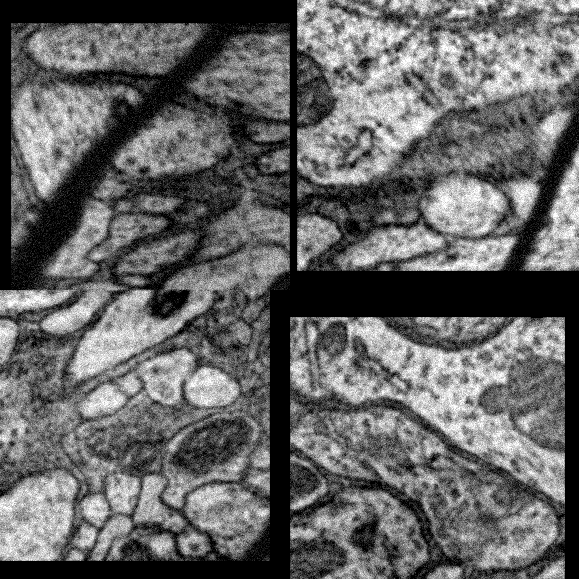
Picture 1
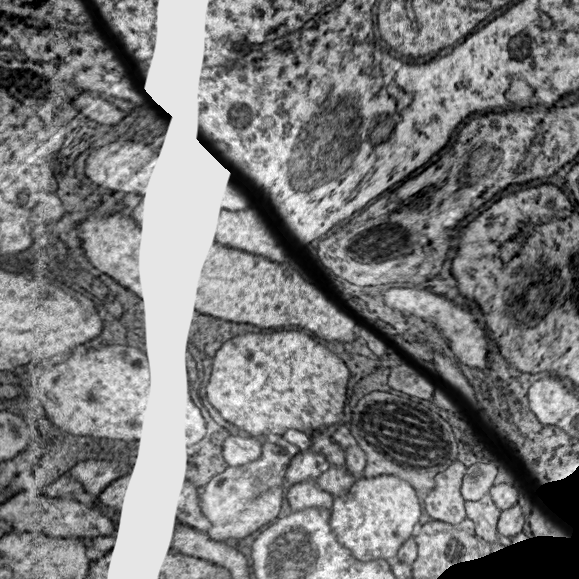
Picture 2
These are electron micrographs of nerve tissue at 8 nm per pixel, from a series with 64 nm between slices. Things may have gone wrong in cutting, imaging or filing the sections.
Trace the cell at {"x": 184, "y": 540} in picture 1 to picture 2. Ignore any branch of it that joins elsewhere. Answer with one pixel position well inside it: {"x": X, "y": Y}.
{"x": 407, "y": 554}

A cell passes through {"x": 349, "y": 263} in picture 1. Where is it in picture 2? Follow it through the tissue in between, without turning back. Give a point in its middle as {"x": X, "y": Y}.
{"x": 252, "y": 230}

